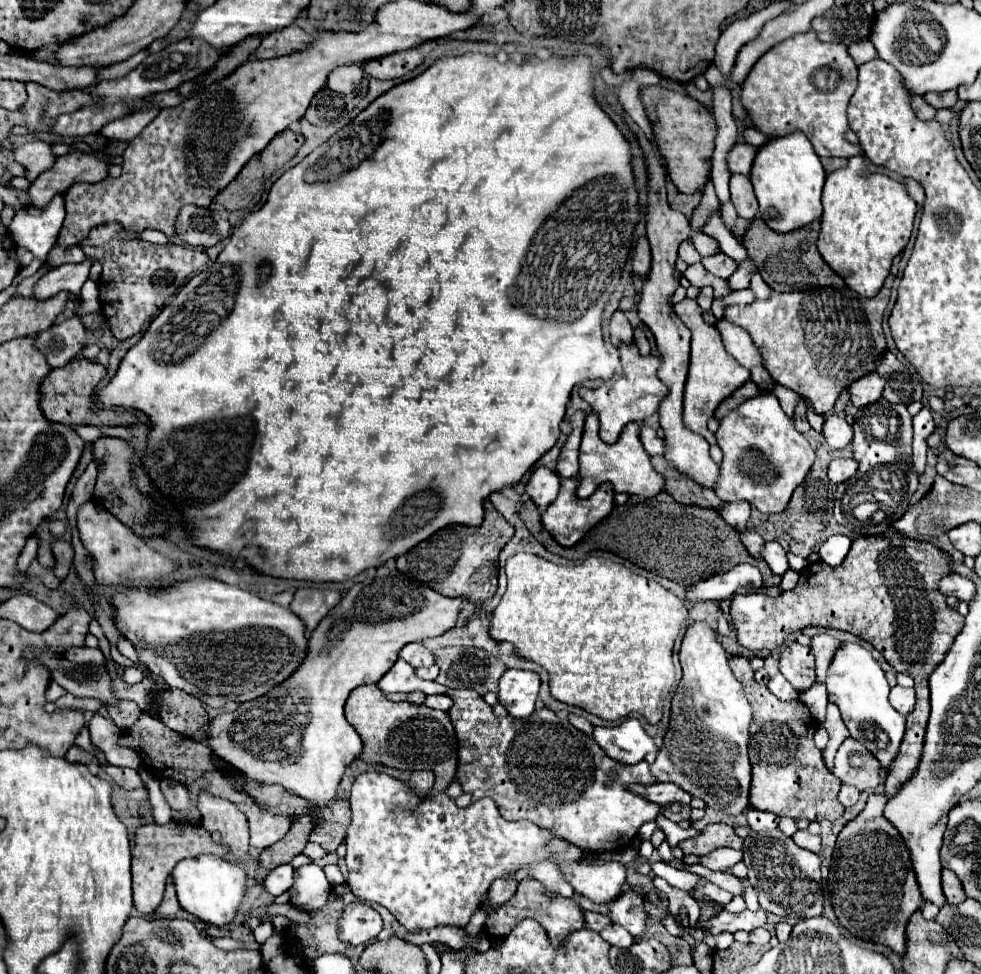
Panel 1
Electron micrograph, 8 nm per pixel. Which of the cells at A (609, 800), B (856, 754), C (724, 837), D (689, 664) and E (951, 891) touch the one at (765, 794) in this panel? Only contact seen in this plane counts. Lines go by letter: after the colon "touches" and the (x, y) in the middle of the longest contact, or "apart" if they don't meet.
A: apart
B: touches (837, 777)
C: apart
D: touches (748, 727)
E: apart

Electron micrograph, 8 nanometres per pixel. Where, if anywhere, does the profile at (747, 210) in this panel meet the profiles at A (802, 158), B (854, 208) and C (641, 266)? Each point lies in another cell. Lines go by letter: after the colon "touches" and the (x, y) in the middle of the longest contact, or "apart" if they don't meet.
A: touches (754, 194)
B: apart
C: apart

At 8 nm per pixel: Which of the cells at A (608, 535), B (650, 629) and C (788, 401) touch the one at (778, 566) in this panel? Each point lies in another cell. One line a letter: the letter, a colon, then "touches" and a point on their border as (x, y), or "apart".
A: touches (770, 569)
B: apart
C: apart

